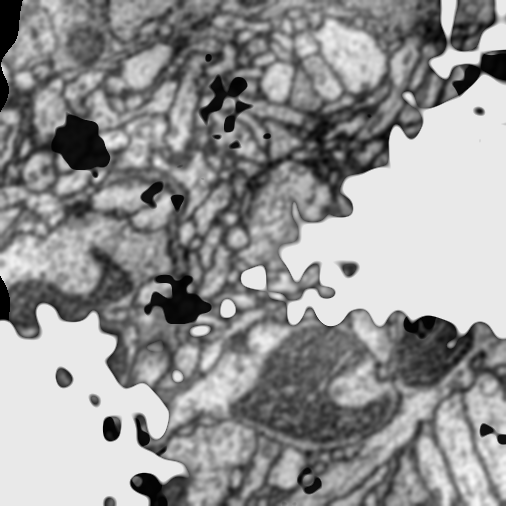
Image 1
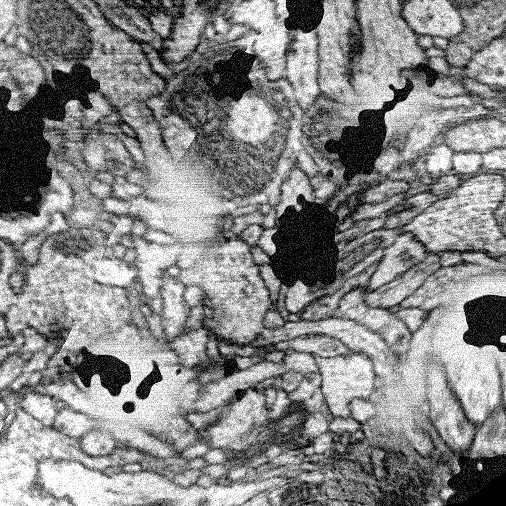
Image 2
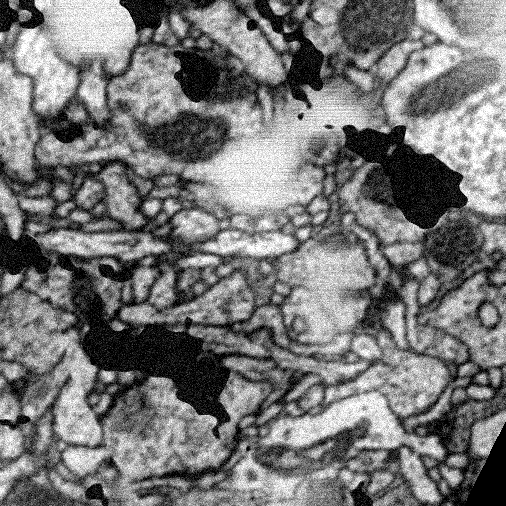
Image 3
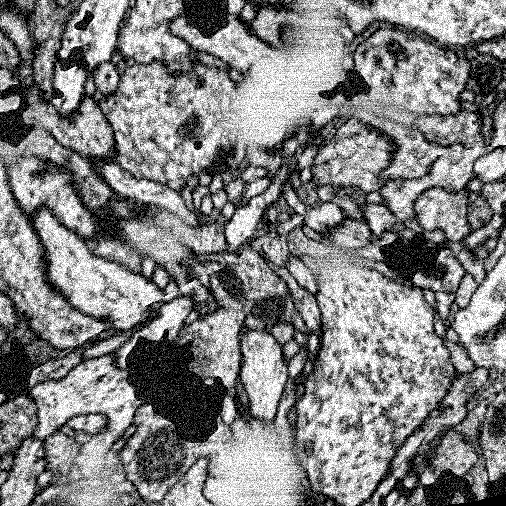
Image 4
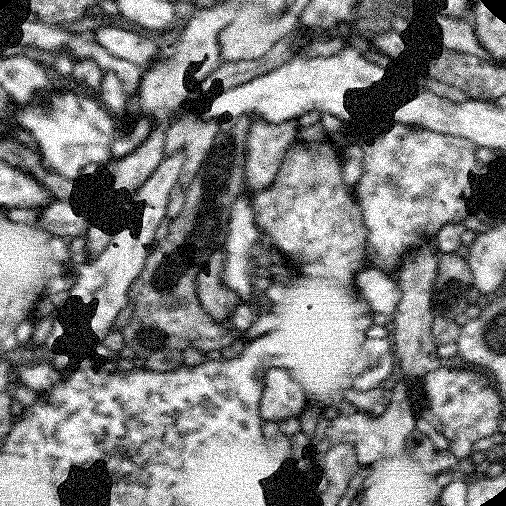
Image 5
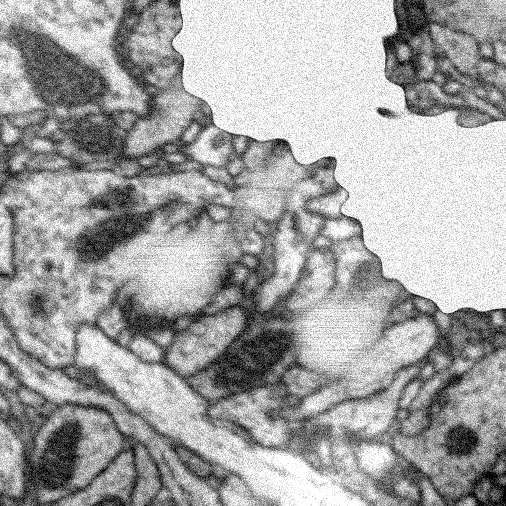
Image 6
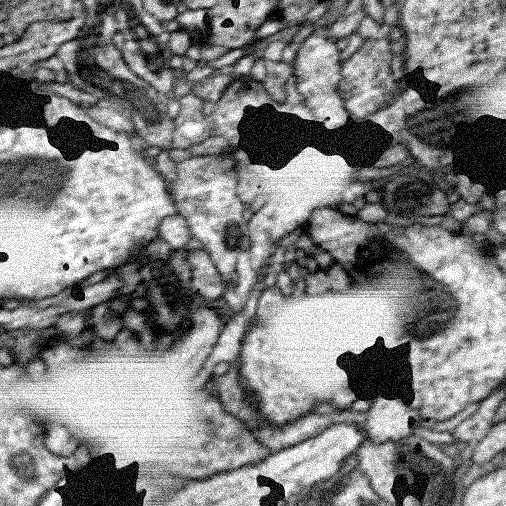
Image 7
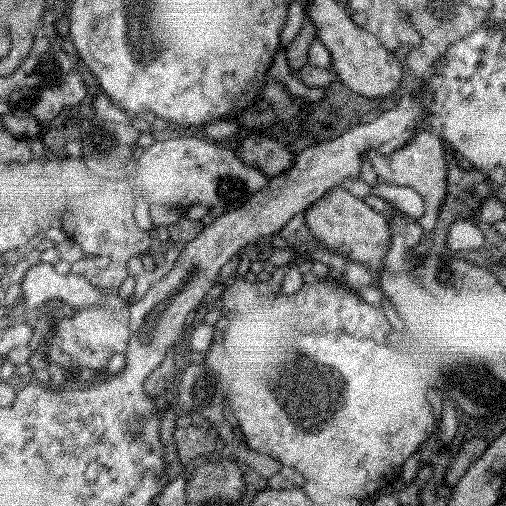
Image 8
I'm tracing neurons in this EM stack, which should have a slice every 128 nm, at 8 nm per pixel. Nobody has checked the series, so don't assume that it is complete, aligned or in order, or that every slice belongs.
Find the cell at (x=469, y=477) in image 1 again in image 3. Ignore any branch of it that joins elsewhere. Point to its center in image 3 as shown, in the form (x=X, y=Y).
(x=54, y=82)

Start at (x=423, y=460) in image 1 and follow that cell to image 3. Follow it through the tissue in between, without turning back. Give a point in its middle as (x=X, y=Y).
(x=90, y=91)

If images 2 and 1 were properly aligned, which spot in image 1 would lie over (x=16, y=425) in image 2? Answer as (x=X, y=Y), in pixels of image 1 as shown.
(x=54, y=177)

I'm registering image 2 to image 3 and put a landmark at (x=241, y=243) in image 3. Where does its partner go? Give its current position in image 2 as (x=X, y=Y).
(x=175, y=274)

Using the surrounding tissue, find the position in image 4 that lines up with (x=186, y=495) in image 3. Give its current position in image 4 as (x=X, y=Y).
(x=440, y=405)

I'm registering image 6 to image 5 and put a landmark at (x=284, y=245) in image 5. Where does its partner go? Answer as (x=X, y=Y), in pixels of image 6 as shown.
(x=223, y=279)

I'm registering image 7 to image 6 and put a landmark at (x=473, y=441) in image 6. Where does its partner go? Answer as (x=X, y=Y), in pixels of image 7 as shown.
(x=0, y=455)

